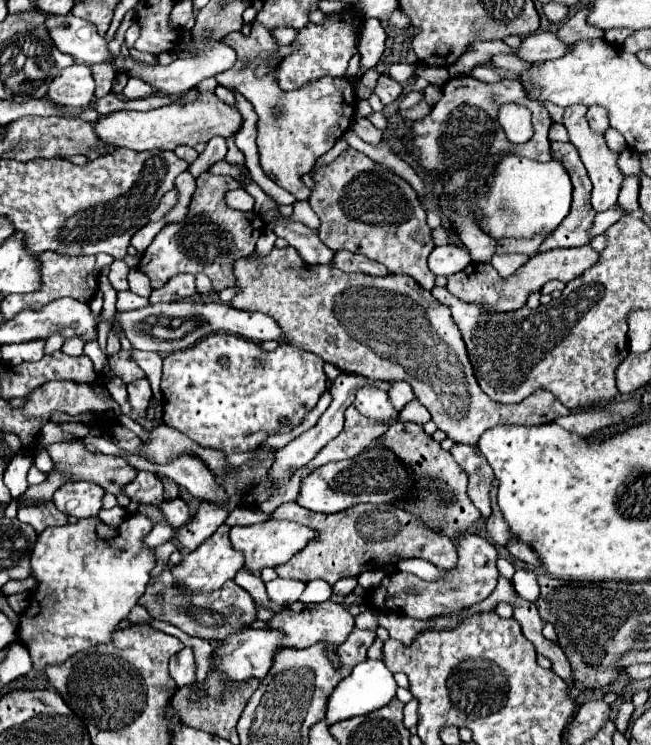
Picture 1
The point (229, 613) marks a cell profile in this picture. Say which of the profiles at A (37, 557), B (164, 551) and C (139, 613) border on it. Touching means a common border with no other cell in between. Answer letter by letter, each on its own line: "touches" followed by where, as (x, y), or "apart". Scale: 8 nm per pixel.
A: touches (145, 590)
B: touches (161, 573)
C: touches (146, 608)

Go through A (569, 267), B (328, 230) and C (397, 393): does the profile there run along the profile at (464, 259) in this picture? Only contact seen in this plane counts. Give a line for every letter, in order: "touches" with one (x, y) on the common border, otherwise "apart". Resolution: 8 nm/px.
A: touches (460, 270)
B: touches (428, 263)
C: apart

